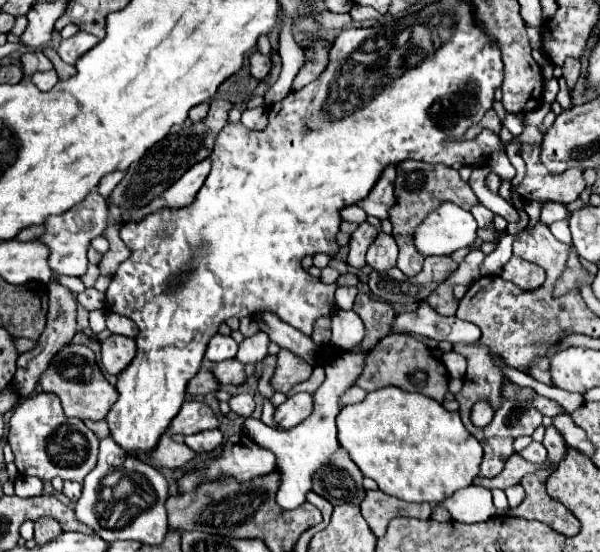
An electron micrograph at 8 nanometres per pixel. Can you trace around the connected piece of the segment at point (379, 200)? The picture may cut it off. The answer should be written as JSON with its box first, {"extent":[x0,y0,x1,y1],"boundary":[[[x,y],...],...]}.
{"extent":[358,165,396,219],"boundary":[[[388,165],[372,191],[366,199],[358,201],[358,207],[362,207],[368,215],[374,215],[378,219],[388,217],[388,209],[394,205],[394,179],[396,179],[396,167]]]}

